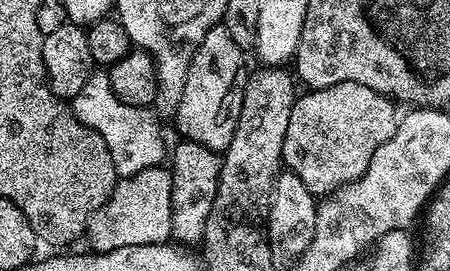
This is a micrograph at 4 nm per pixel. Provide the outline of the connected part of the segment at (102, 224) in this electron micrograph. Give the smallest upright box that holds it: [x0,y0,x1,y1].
[85,166,171,253]

